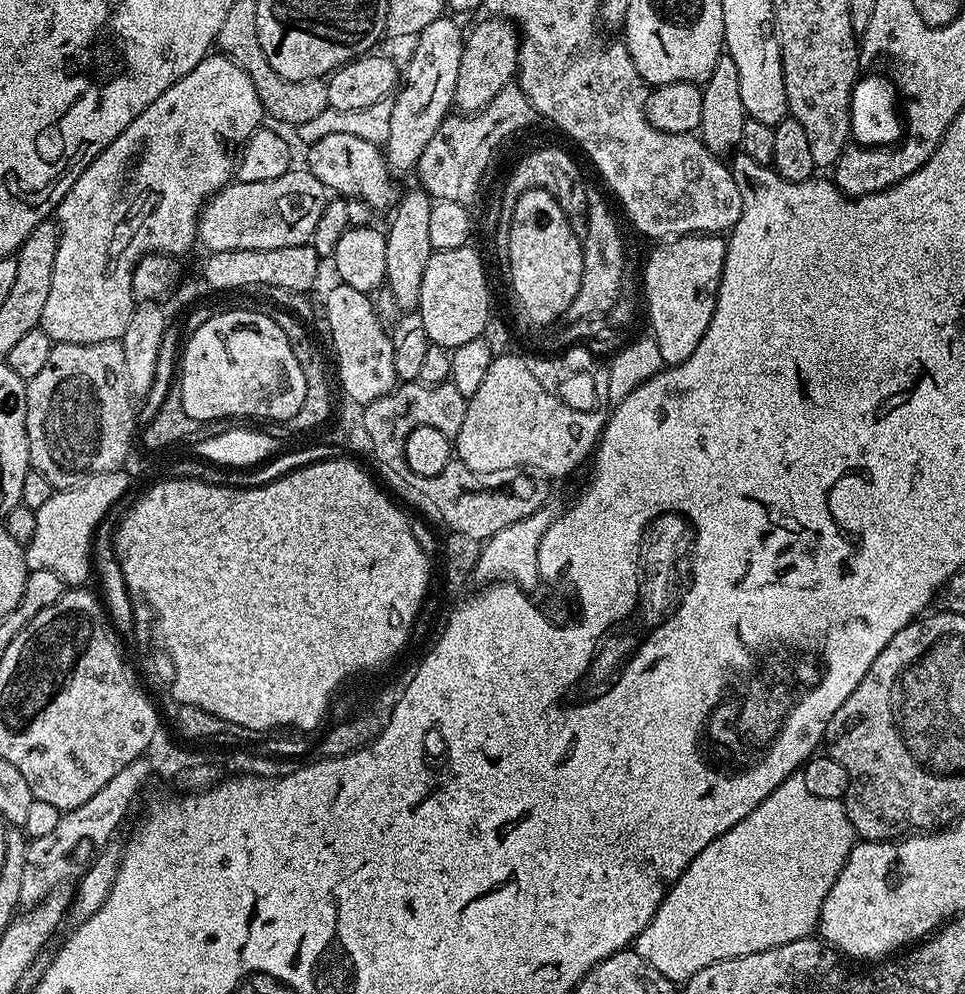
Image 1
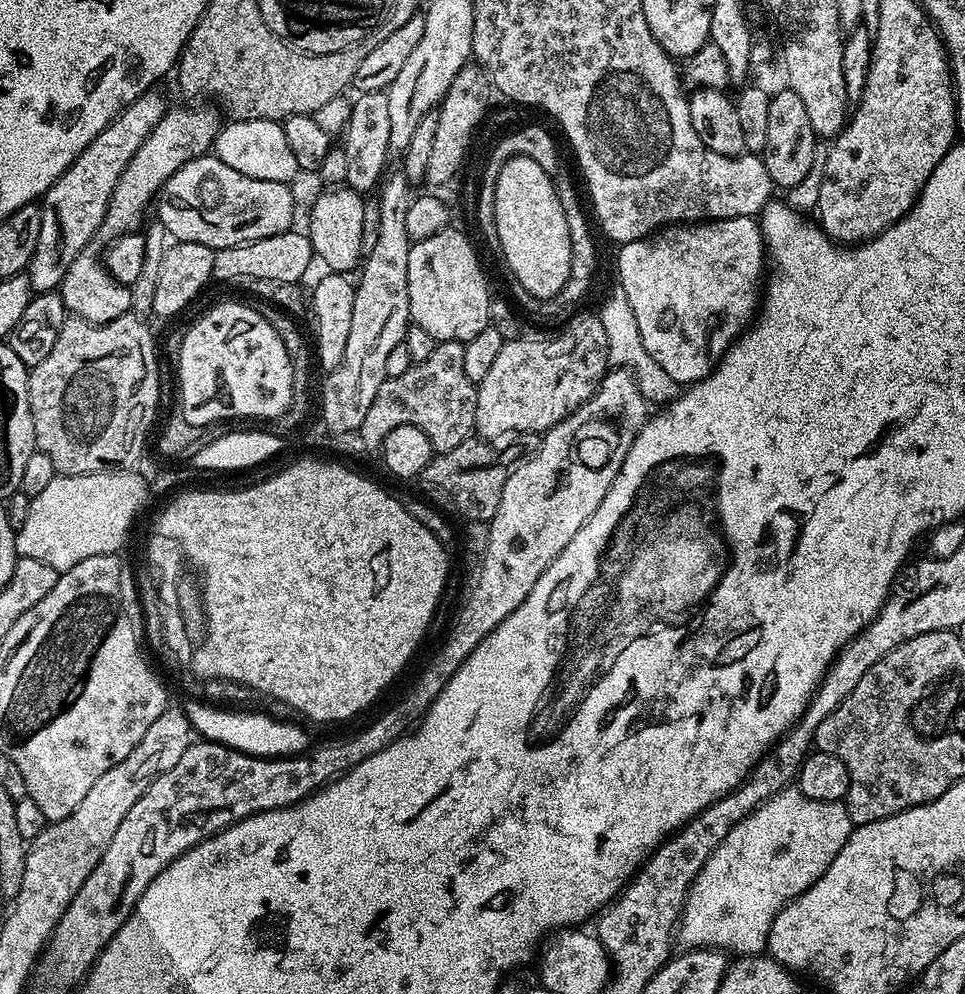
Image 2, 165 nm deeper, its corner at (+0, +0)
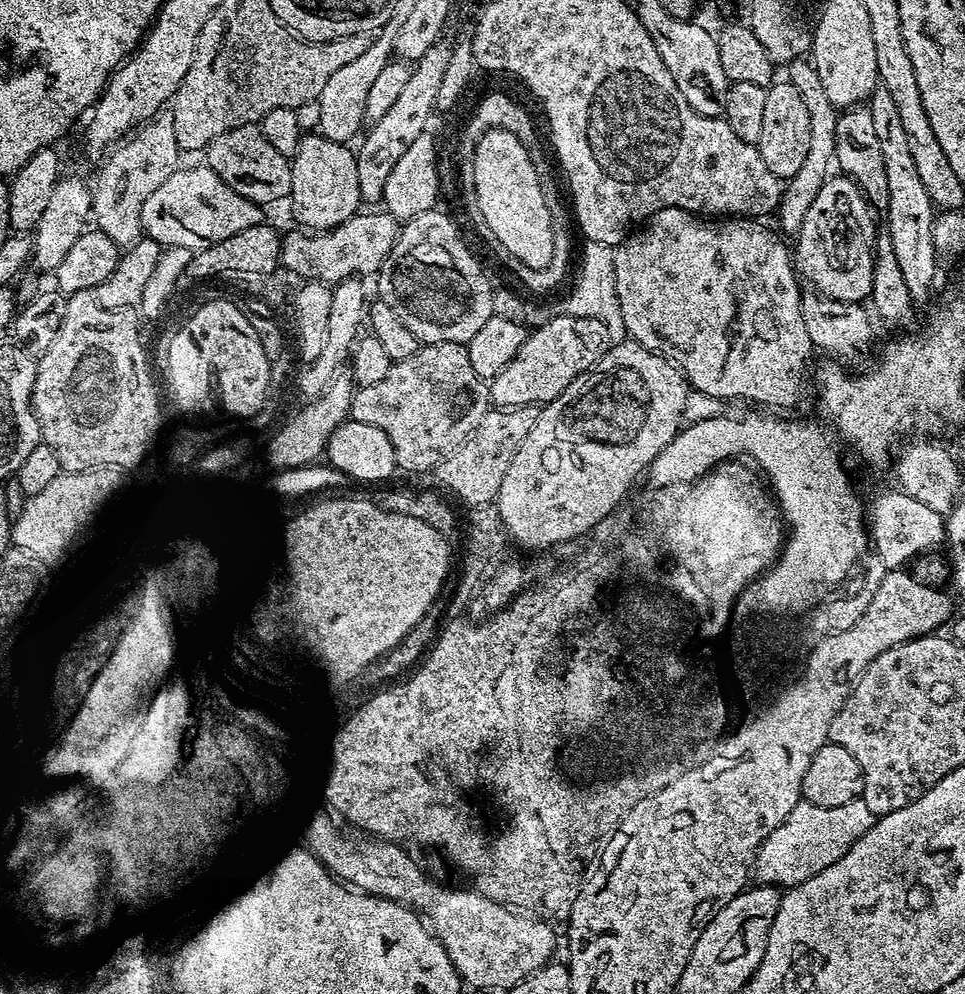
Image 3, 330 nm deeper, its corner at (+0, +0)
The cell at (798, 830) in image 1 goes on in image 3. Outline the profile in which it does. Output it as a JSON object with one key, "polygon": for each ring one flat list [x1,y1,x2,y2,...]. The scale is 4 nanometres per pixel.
{"polygon":[[862,798,854,802,846,802,846,806,814,806,809,800,801,799,800,804,794,806,794,810,790,810,790,814,786,814,786,822,782,822,782,826,778,826,778,830,771,832,756,852,755,879,757,876,760,879,757,881,761,885,775,886,780,890,787,890,794,887,795,884,806,882,810,878,814,878,814,874,822,874,822,870,826,870,826,866,834,866,834,862,838,862,838,858,842,858,846,854,846,850,850,850,850,846,854,846,854,842,858,842,858,838,862,838,862,834,866,834,866,830,870,830,873,822,872,811]]}

